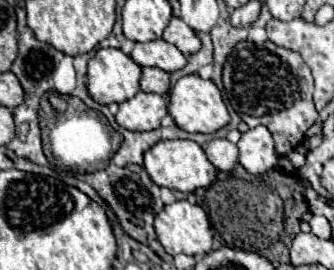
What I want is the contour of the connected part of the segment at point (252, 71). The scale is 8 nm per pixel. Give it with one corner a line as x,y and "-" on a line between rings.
240,41
230,53
222,75
234,111
244,123
248,123
248,127
266,125
274,135
280,155
302,143
304,131
316,121
318,111
312,103
312,73
296,51
278,47
272,41
262,43
262,47
256,47
250,41

